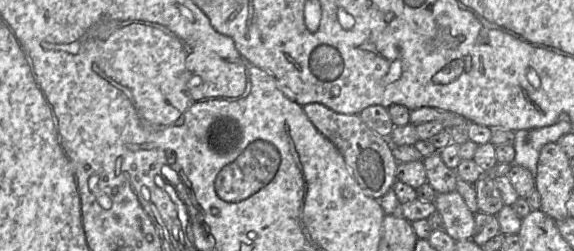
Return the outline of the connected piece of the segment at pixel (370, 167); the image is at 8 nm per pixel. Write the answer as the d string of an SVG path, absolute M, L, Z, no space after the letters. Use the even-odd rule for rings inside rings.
M321 103L302 106L304 112L317 128L342 154L344 161L365 195L379 200L393 186L399 162L392 154L388 138L381 137L371 130L359 114L343 114L333 111Z

